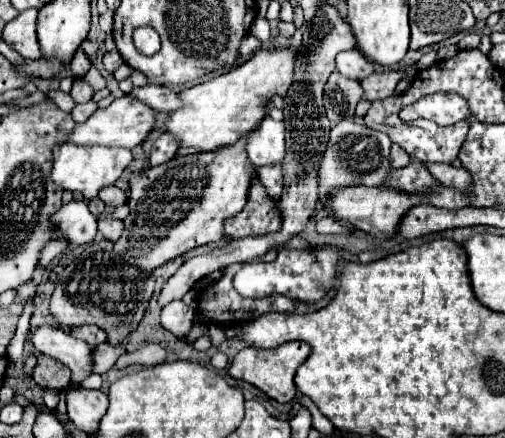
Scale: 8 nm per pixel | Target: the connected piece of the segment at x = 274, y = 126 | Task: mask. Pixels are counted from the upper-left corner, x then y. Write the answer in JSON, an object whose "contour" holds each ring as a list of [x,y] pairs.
{"contour":[[[269,116],[259,124],[259,128],[251,134],[247,144],[249,160],[255,168],[279,164],[285,156],[285,126],[283,122],[275,122]]]}

